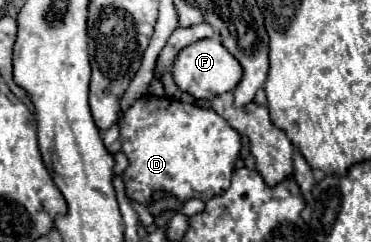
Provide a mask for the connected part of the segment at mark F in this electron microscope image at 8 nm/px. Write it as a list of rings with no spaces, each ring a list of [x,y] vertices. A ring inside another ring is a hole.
[[[205,38],[205,40],[197,40],[197,42],[185,46],[177,54],[177,58],[171,66],[171,76],[183,92],[187,92],[195,98],[213,98],[215,94],[231,92],[239,84],[243,70],[239,66],[239,62],[235,62],[235,58],[231,58],[231,54],[227,50],[223,50],[223,44],[219,44],[213,38]]]

